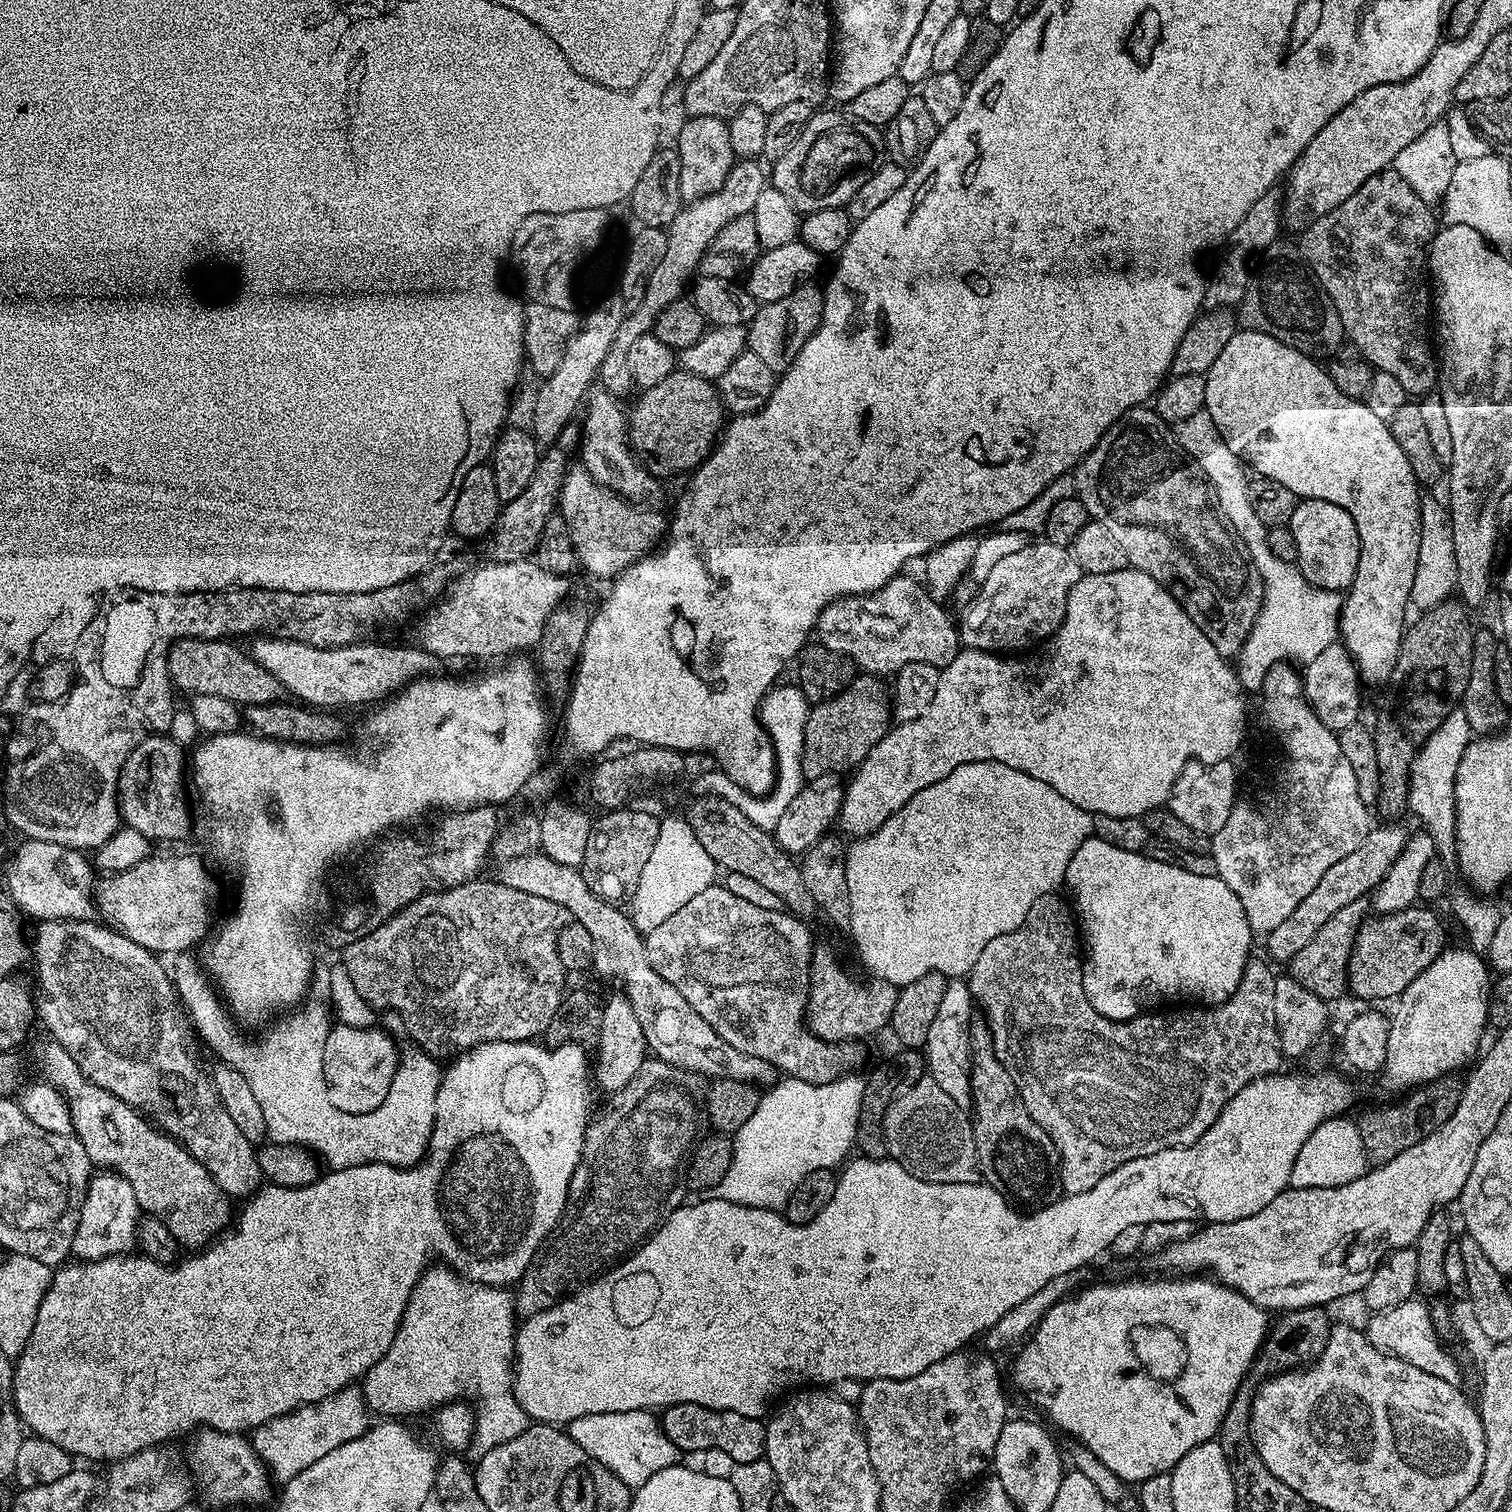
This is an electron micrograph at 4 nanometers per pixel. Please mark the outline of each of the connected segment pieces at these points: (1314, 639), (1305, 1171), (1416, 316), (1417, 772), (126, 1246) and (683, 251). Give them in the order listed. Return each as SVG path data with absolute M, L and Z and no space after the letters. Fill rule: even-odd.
M1208 411L1183 420L1175 429L1174 436L1185 457L1194 461L1216 492L1216 503L1224 519L1236 529L1237 538L1246 546L1248 557L1254 562L1264 583L1264 605L1238 655L1240 685L1245 693L1259 693L1276 664L1309 664L1318 658L1318 654L1322 654L1322 650L1326 650L1326 646L1337 643L1344 596L1339 592L1314 587L1306 582L1295 563L1278 558L1270 550L1268 527L1262 518L1258 518L1258 514L1254 514L1254 506L1250 502L1249 473L1234 450L1230 450L1230 446L1226 446L1218 434Z
M1337 1118L1322 1122L1310 1138L1298 1150L1298 1158L1294 1162L1294 1170L1290 1174L1290 1185L1294 1188L1333 1188L1346 1182L1354 1182L1364 1172L1368 1171L1370 1161L1360 1129L1355 1119ZM1368 1155L1368 1156L1367 1156Z
M1385 170L1366 178L1342 206L1334 206L1330 214L1318 218L1318 222L1308 225L1298 236L1302 259L1334 302L1342 318L1345 337L1358 346L1361 357L1375 371L1398 378L1412 398L1429 395L1438 384L1438 360L1434 355L1434 344L1432 348L1428 341L1430 276L1426 265L1428 250L1438 231L1438 216L1432 211L1433 205L1423 201L1401 174Z
M1452 711L1440 725L1428 735L1428 741L1420 748L1412 764L1412 776L1408 780L1408 812L1421 820L1436 847L1436 856L1445 862L1456 859L1456 775L1458 764L1466 746L1472 743L1474 733L1466 714Z
M97 1171L88 1182L88 1189L80 1207L78 1230L74 1234L71 1255L86 1261L131 1253L138 1244L138 1225L141 1219L142 1209L134 1198L134 1186L130 1186L126 1178L114 1171Z
M756 158L737 159L730 174L726 176L726 182L718 190L714 190L714 194L685 203L666 228L666 254L662 254L662 262L654 266L654 274L650 274L650 282L646 282L646 294L642 294L642 302L638 302L634 311L625 315L622 327L614 338L614 346L610 346L610 354L606 354L598 373L599 383L614 397L624 398L628 391L633 391L634 381L628 355L634 342L649 335L662 310L685 295L690 281L697 275L710 242L714 242L714 238L718 238L718 234L722 234L722 230L726 230L726 226L730 226L734 218L742 218L754 210L754 202L758 202L758 194L762 194L766 186L766 172L765 169L764 172L760 169L760 164L761 161Z

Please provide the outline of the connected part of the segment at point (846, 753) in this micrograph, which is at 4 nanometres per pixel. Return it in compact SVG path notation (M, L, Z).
M860 674L850 687L834 698L811 705L806 718L803 768L809 781L855 769L890 731L888 720L893 719L892 705L889 689L884 683L883 679L871 674Z

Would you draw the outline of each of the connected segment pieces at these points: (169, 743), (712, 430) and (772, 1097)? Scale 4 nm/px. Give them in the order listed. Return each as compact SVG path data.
M148 734L132 748L120 771L120 815L127 827L138 830L151 842L157 840L184 840L188 836L188 800L184 797L186 788L186 752L164 734Z
M683 370L673 371L671 376L662 378L658 386L650 386L639 393L632 412L627 413L626 427L628 443L632 445L637 460L649 474L657 478L676 476L679 472L691 473L708 458L708 453L716 447L716 441L726 424L726 409L720 402L720 393L711 380L701 376L689 376Z
M845 1074L825 1084L811 1084L805 1080L781 1079L761 1095L758 1110L750 1114L746 1126L734 1133L732 1140L732 1165L718 1182L715 1195L726 1202L741 1204L747 1208L770 1208L780 1210L787 1205L790 1194L806 1178L819 1168L835 1169L845 1163L844 1155L853 1151L856 1127L862 1106L862 1090L865 1077Z

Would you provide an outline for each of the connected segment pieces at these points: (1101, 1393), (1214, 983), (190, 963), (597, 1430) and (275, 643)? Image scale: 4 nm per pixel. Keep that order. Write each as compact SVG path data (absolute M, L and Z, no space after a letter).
M1192 1274L1187 1278L1160 1278L1164 1280L1120 1280L1117 1284L1092 1284L1075 1295L1069 1294L1060 1300L1041 1318L1030 1335L1023 1341L1012 1368L1012 1380L1065 1432L1090 1449L1097 1460L1107 1466L1129 1486L1139 1486L1155 1475L1171 1473L1175 1465L1196 1446L1217 1439L1221 1424L1225 1423L1230 1406L1237 1399L1236 1391L1248 1372L1248 1367L1260 1355L1270 1331L1270 1316L1267 1311L1250 1302L1233 1288L1227 1288L1215 1278L1201 1278Z
M1093 834L1086 842L1082 842L1082 846L1078 846L1074 858L1070 858L1070 866L1066 866L1064 884L1066 889L1068 888L1067 895L1070 897L1075 919L1082 925L1082 940L1086 945L1086 955L1082 960L1082 986L1086 990L1090 1006L1094 1006L1098 1014L1111 1020L1132 1020L1136 1016L1145 1015L1149 1010L1159 1009L1163 1000L1192 1000L1188 1002L1196 1006L1211 1006L1226 1002L1232 997L1234 990L1238 990L1238 982L1242 980L1244 967L1250 959L1251 952L1248 951L1252 948L1254 933L1250 922L1246 922L1246 910L1242 910L1238 894L1234 894L1234 890L1230 890L1230 886L1226 886L1226 882L1222 882L1219 876L1201 878L1199 874L1189 874L1187 870L1175 868L1166 862L1152 860L1143 852L1118 850L1118 846L1110 846L1110 842L1102 842Z
M180 954L175 960L176 965L171 965L170 975L195 1035L199 1039L201 1036L208 1043L209 1050L216 1058L238 1070L238 1074L242 1074L242 1078L250 1082L250 1090L254 1090L254 1098L262 1106L266 1136L271 1143L307 1148L323 1163L325 1160L328 1163L327 1167L332 1170L353 1168L359 1164L392 1164L396 1168L411 1168L413 1164L419 1164L424 1159L428 1150L428 1139L432 1137L436 1117L436 1095L442 1075L441 1065L436 1065L439 1063L433 1057L416 1060L416 1064L397 1064L394 1082L390 1082L390 1090L382 1102L384 1112L376 1110L376 1116L368 1116L359 1110L349 1110L328 1096L323 1066L310 1064L310 1037L306 1018L296 1016L296 1020L291 1020L285 1015L277 1019L280 1021L261 1040L243 1040L236 1029L237 1021L222 1003L217 989L202 971L197 957L195 960L192 954Z
M647 1408L610 1414L590 1414L567 1425L566 1431L571 1440L578 1442L578 1446L586 1450L588 1456L612 1471L626 1485L632 1480L637 1480L640 1485L644 1484L651 1475L666 1470L678 1460L678 1450L674 1442L670 1442L670 1438L660 1427L659 1419Z
M256 636L251 641L250 655L278 678L287 693L293 692L299 701L322 710L338 710L342 704L371 705L383 701L407 688L413 680L429 675L438 664L437 657L419 646L403 648L400 644L368 643L372 642L319 648L273 636Z

